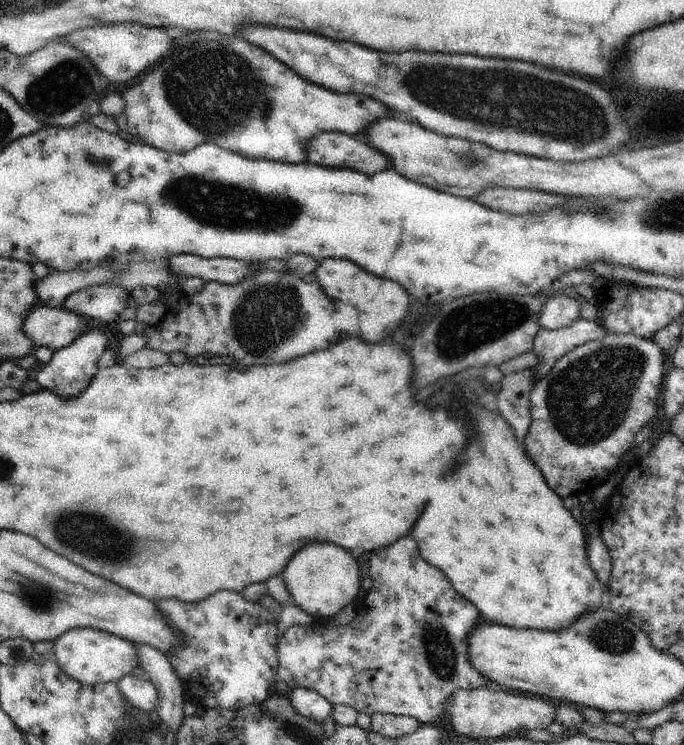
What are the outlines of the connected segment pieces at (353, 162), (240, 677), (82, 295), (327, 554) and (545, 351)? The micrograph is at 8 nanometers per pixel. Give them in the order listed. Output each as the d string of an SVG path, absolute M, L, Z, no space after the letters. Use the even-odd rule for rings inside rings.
M320 133L312 136L306 144L304 162L332 166L332 168L352 168L364 174L374 174L384 168L392 168L386 154L368 146L359 136L342 133Z
M216 592L214 596L184 604L174 600L156 601L166 624L178 630L178 646L172 646L167 657L170 666L182 683L183 696L194 701L202 709L226 709L237 711L246 706L261 704L270 696L270 686L276 681L278 658L278 619L259 603L248 602L236 592Z
M93 286L71 294L61 308L86 319L92 318L104 323L117 322L128 304L129 294L122 286Z
M314 542L298 550L288 562L282 578L292 602L315 618L333 617L347 604L354 602L356 594L360 592L358 562L352 558L350 552L326 542Z
M587 319L574 322L570 328L556 330L539 328L532 350L538 356L538 365L534 367L536 380L544 378L558 359L568 351L574 350L578 346L584 346L588 342L596 342L607 334L605 327Z

